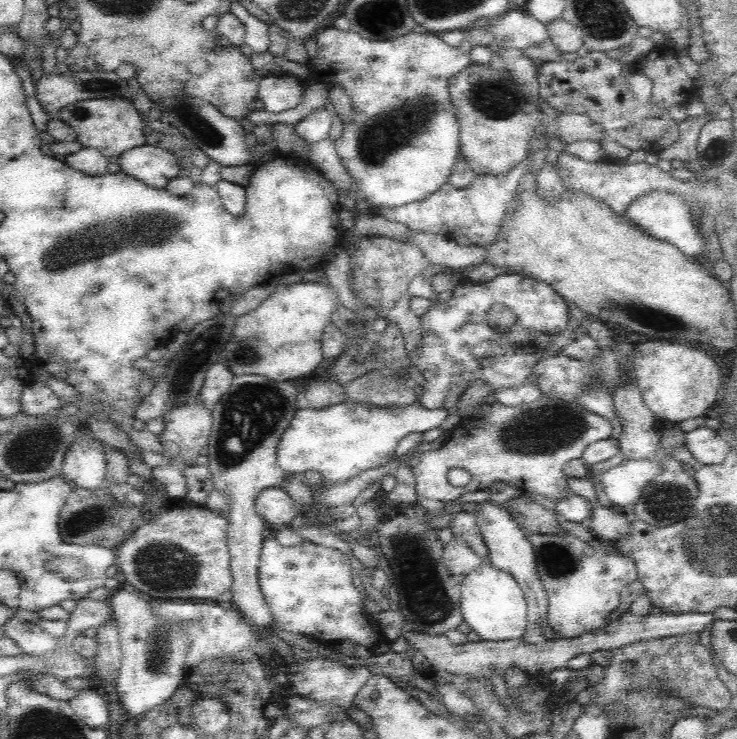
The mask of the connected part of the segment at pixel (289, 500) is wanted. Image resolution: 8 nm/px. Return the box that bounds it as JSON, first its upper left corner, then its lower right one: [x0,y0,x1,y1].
[256,486,300,528]

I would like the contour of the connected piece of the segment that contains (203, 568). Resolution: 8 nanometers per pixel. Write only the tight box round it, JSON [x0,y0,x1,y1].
[116,500,232,600]

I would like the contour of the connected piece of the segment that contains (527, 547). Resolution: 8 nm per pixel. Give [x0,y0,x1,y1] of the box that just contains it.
[474,500,550,644]

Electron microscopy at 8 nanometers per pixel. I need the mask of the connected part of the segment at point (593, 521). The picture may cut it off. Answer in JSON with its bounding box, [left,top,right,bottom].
[588,500,632,540]

